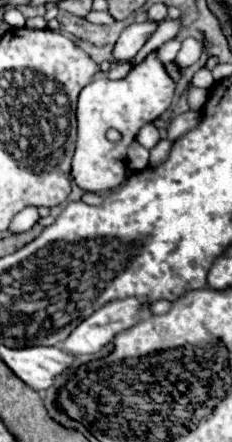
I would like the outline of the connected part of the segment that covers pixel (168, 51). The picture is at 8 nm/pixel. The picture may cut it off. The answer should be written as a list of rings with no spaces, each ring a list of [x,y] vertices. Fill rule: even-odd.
[[[171,39],[171,41],[163,43],[163,45],[159,47],[159,51],[157,51],[157,57],[159,57],[159,61],[161,61],[163,65],[171,63],[171,61],[175,59],[175,55],[177,55],[179,47],[181,47],[181,43],[179,43],[179,41],[175,41],[175,39]]]

